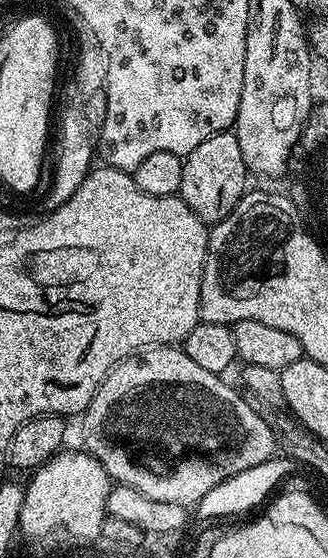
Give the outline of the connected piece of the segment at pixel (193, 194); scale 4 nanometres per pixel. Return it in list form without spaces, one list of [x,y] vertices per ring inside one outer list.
[[[234,132],[218,133],[205,139],[201,147],[183,158],[178,196],[202,221],[218,223],[231,214],[233,207],[237,207],[244,193],[248,192],[247,177],[249,170],[241,155],[241,143],[237,143]]]

